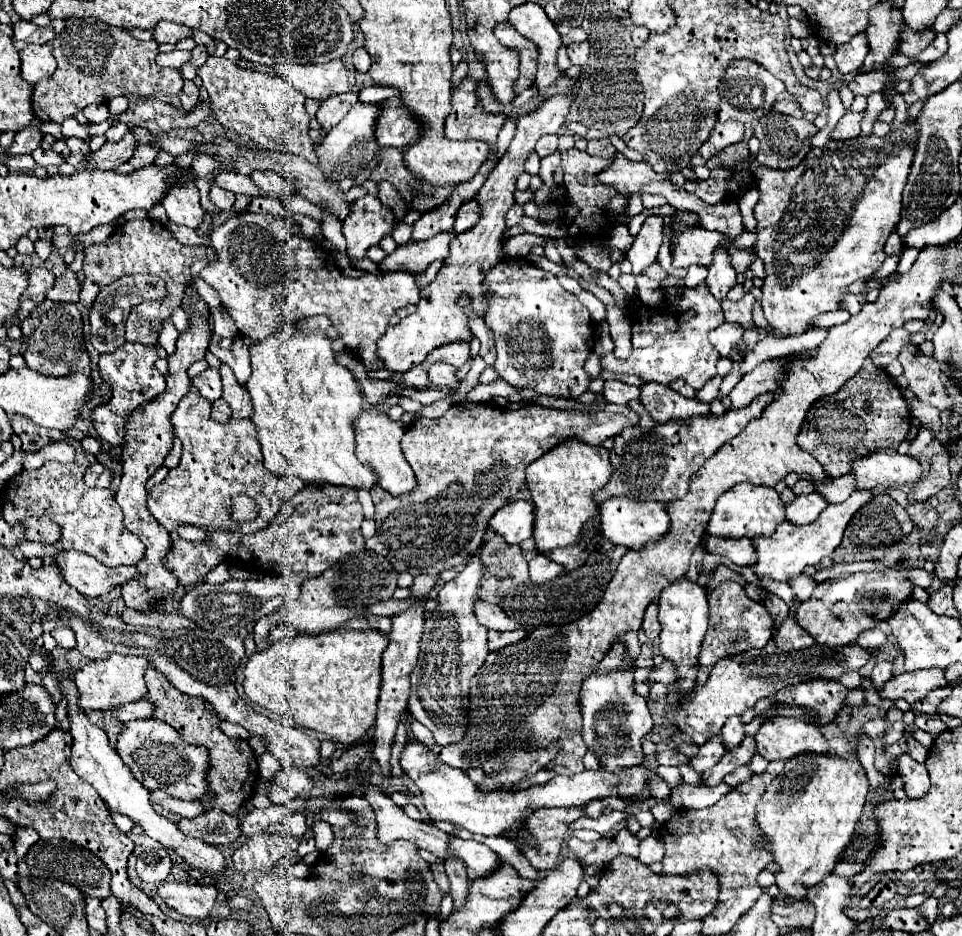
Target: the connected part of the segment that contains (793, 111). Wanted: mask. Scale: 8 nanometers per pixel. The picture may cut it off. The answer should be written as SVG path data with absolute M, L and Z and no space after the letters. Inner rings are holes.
M782 98L782 100L778 100L778 102L774 104L774 110L780 112L780 114L794 116L794 118L802 118L802 116L804 116L802 108L800 108L794 100L790 100L790 98Z

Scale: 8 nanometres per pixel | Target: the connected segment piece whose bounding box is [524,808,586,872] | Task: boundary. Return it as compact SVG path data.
M538 808L528 816L526 832L536 838L538 846L524 850L524 856L536 870L556 868L568 828L582 816L586 816L584 808Z

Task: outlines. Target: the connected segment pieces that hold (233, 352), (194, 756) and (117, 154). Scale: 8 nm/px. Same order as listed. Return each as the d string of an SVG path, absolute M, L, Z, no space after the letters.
M238 336L238 338L234 340L234 346L232 346L230 350L224 350L220 344L216 344L216 342L212 342L212 340L210 340L210 344L208 344L208 350L210 350L214 356L218 356L224 364L228 364L228 366L234 370L236 380L238 380L240 384L244 384L244 382L248 380L248 376L250 376L250 354L248 354L250 344L252 344L252 342L250 342L248 338Z
M132 720L126 722L118 734L116 752L128 764L128 770L148 788L166 790L170 798L176 800L198 800L206 790L206 772L208 772L208 750L204 746L192 746L180 738L180 734L164 724L162 720Z
M130 132L120 142L104 142L100 150L92 152L90 158L86 158L86 166L90 170L104 170L104 172L116 170L118 164L130 158L130 154L134 152L134 146L136 146L136 140Z

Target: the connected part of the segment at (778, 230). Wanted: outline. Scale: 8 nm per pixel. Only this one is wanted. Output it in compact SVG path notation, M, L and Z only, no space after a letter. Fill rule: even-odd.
M912 118L908 128L892 128L888 136L878 138L876 134L858 136L852 140L830 140L822 148L812 148L800 166L778 172L760 166L755 159L760 148L756 137L748 141L749 153L754 166L756 186L760 200L754 208L758 220L758 240L756 254L764 260L766 280L762 286L762 310L768 324L774 328L774 336L798 336L806 332L808 322L822 312L838 310L840 298L846 294L846 288L854 280L866 280L872 276L882 262L886 260L884 244L890 232L900 222L902 210L902 188L910 174L914 160L916 140L918 140L918 122ZM824 176L842 176L836 184L826 184ZM862 176L870 176L870 182L864 186Z

